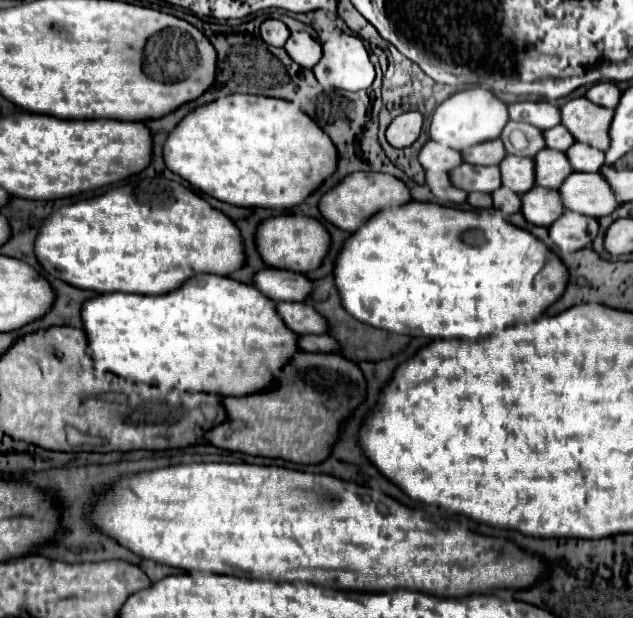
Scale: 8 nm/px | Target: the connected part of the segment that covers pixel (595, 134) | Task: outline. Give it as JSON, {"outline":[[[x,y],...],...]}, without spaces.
{"outline":[[[586,97],[572,99],[560,107],[562,125],[578,143],[586,143],[600,151],[608,149],[608,121],[612,121],[612,109],[592,105]]]}

